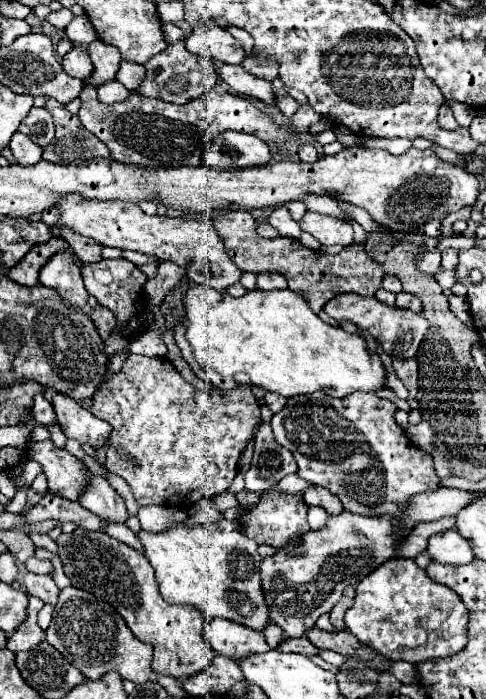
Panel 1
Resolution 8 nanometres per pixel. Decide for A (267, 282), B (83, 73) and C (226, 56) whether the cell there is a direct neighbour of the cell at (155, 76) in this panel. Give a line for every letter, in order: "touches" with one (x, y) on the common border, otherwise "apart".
A: apart
B: apart
C: touches (195, 54)

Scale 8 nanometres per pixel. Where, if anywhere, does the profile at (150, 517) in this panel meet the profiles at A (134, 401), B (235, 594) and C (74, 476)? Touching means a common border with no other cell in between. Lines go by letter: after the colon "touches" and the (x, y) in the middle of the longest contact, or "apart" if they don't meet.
A: touches (165, 505)
B: touches (163, 531)
C: apart

